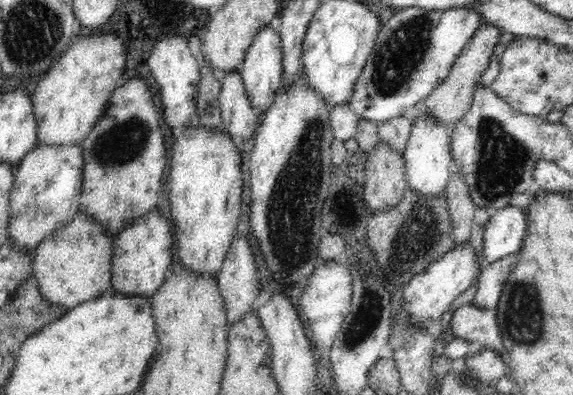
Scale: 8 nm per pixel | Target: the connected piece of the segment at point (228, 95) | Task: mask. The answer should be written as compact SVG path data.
M240 70L226 72L219 82L219 102L224 129L238 143L252 138L257 128L257 114L246 95Z

